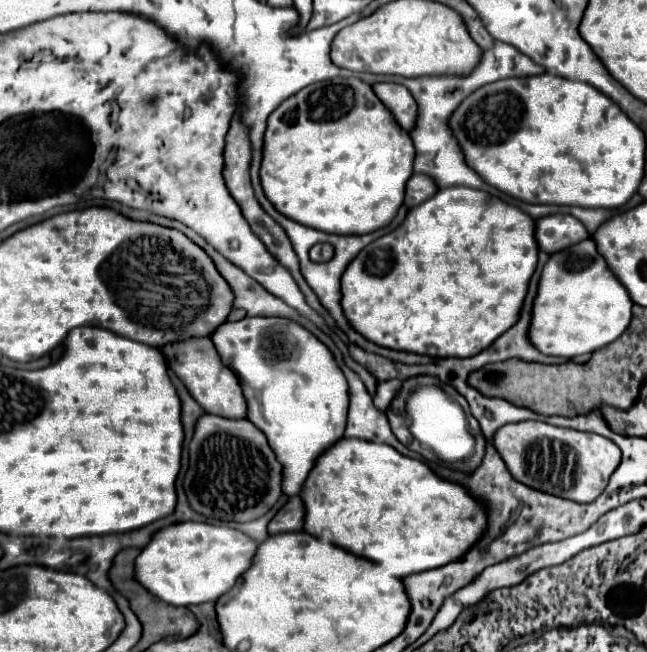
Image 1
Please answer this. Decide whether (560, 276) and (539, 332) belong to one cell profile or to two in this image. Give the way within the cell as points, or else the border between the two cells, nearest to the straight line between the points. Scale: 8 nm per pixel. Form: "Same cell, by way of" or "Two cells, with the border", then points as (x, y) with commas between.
Same cell, by way of (565, 308), (551, 316), (540, 333)

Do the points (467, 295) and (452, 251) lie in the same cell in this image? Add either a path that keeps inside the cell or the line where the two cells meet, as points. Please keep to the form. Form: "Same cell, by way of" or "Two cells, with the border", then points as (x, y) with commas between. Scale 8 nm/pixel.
Same cell, by way of (469, 270)

